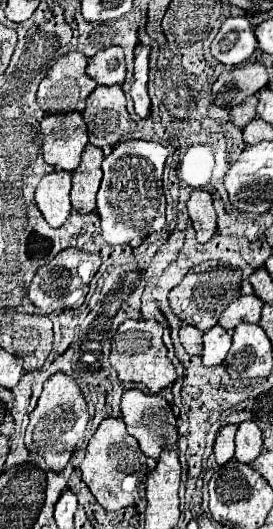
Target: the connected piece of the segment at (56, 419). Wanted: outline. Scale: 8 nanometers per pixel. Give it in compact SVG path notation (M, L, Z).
M57 372L43 384L43 392L39 396L39 402L29 416L25 446L31 452L43 452L43 458L47 460L47 464L55 472L59 472L65 468L75 446L83 438L87 422L89 422L89 414L87 414L87 404L85 404L81 386L71 376Z

